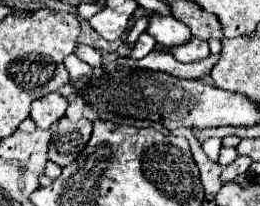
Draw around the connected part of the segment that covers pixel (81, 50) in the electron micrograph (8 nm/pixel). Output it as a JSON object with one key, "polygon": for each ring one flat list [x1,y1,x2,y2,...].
{"polygon":[[78,43,76,49,74,49,74,55,80,57,82,61,86,61,90,67,100,67,100,65,102,65,102,57,100,57,100,53,98,53,94,47,90,47,90,45,82,45,82,43]]}

